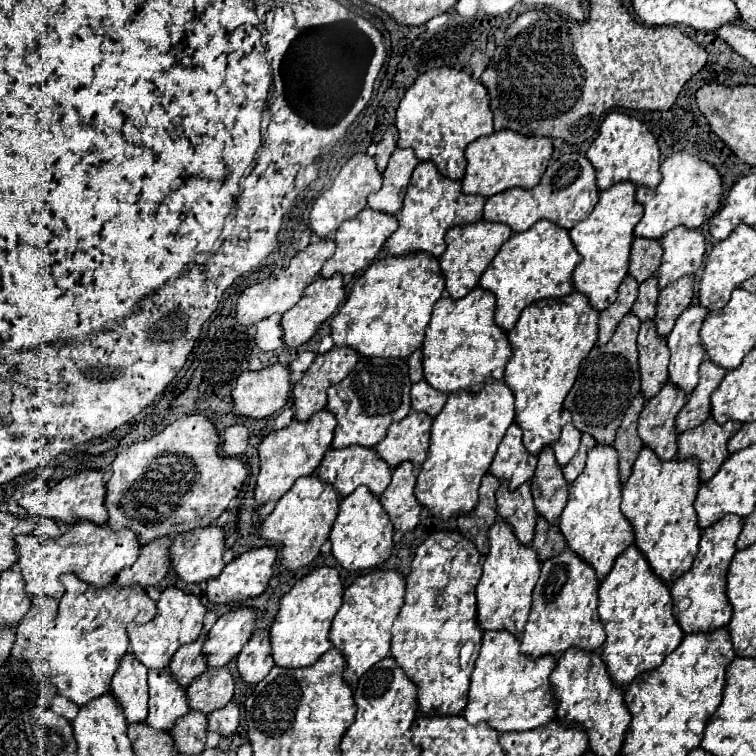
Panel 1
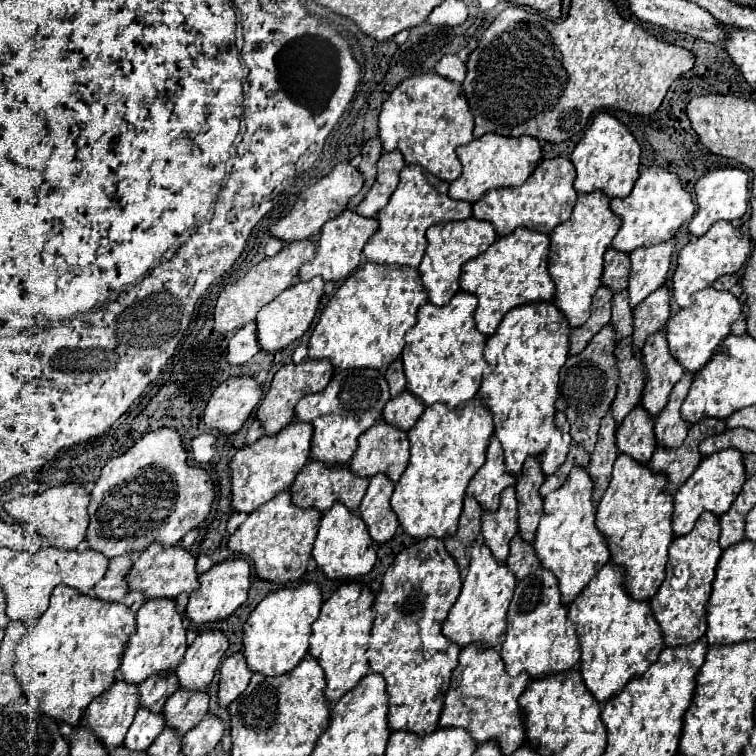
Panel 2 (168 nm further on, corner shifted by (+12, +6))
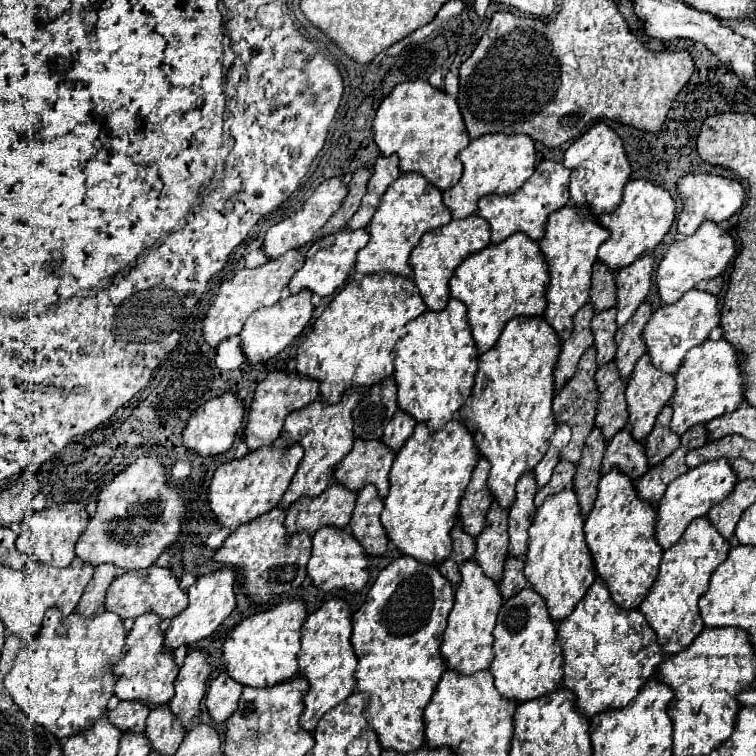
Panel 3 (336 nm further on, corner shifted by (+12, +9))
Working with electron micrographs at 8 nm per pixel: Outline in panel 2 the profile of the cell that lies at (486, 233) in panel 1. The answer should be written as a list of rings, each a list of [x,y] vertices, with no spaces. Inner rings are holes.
[[[470,216],[468,220],[462,220],[462,222],[436,224],[426,232],[426,238],[428,238],[428,246],[426,246],[424,258],[418,266],[418,272],[420,272],[422,284],[428,292],[428,300],[434,306],[444,306],[460,290],[458,278],[460,278],[464,262],[482,254],[496,240],[496,230],[490,222],[476,220],[474,216]]]

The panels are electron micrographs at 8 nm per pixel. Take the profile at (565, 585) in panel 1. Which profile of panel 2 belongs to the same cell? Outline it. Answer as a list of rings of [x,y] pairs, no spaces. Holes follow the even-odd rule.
[[[538,568],[516,586],[506,614],[506,640],[500,656],[510,676],[526,672],[530,678],[544,678],[576,666],[580,658],[576,628],[566,618],[566,608],[560,604],[560,590],[552,572]]]

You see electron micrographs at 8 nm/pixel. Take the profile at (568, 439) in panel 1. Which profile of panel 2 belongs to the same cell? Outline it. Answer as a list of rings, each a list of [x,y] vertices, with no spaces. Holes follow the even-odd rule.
[[[550,448],[546,454],[542,454],[542,458],[540,458],[540,464],[542,464],[542,472],[546,474],[546,476],[550,476],[550,474],[554,474],[558,468],[560,468],[560,464],[566,460],[566,454],[568,454],[568,450],[556,450],[556,448]]]

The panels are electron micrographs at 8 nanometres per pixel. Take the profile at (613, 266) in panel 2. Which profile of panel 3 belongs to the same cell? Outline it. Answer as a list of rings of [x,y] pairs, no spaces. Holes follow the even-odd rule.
[[[596,261],[596,263],[594,263],[590,301],[594,303],[596,313],[616,305],[616,281],[614,281],[614,271],[612,271],[608,265],[604,265],[602,261]]]

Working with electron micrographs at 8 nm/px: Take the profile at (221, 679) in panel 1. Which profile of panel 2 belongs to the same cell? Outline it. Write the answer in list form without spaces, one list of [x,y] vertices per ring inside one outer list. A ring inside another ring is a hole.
[[[176,690],[164,704],[162,716],[164,724],[184,736],[192,730],[208,712],[208,694],[206,692],[190,692]]]

